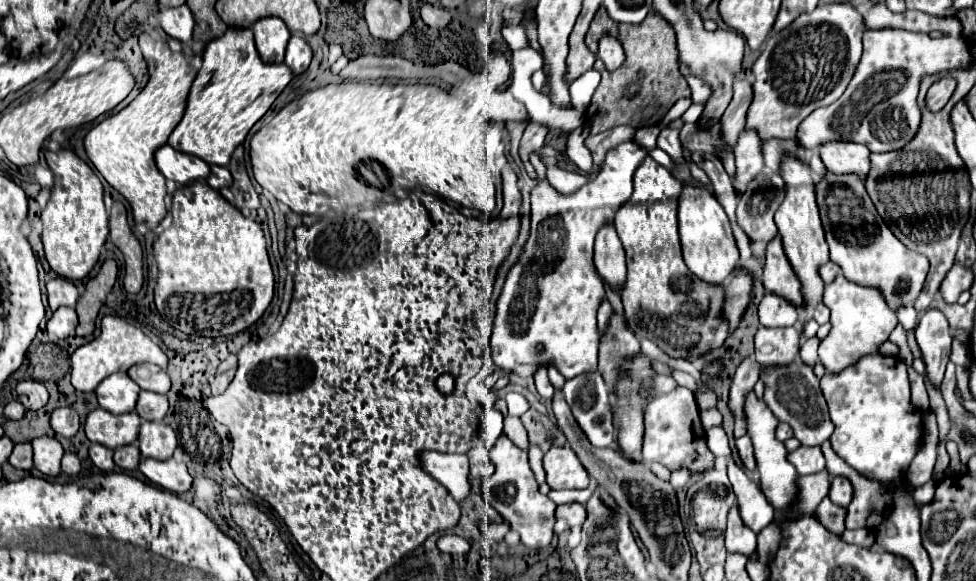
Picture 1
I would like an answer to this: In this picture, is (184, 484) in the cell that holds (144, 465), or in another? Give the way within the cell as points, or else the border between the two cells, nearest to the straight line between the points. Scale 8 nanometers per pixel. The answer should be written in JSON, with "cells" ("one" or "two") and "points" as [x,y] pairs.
{"cells":"one","points":[[165,474],[182,488]]}

